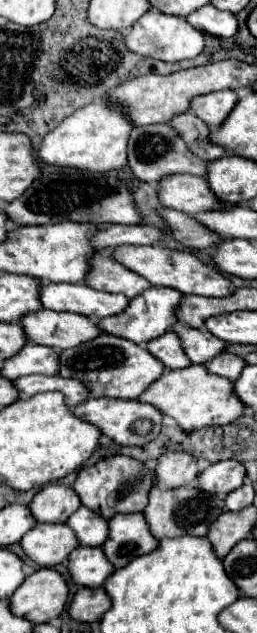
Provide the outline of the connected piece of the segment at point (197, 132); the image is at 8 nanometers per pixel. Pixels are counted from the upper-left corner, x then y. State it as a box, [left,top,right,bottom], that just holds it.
[170,112,224,162]

